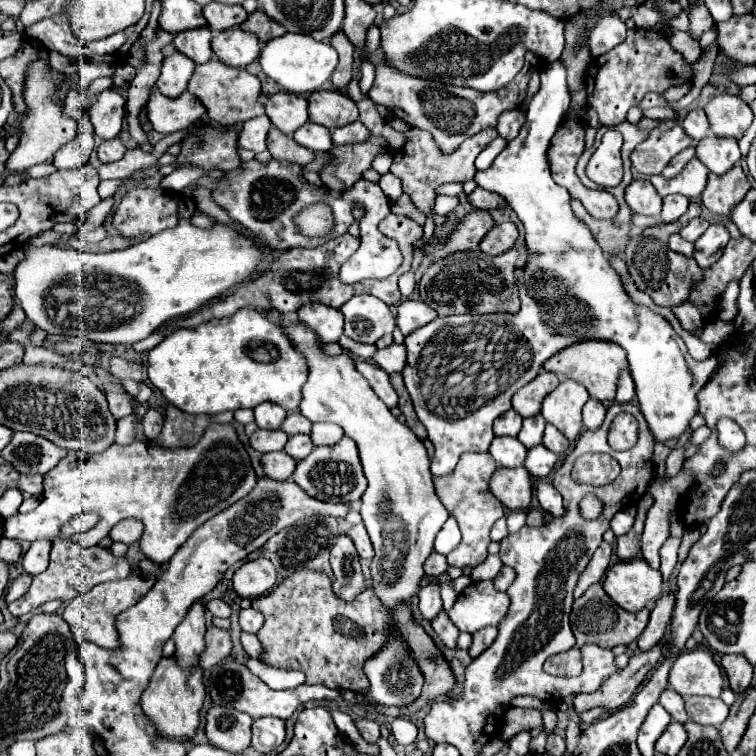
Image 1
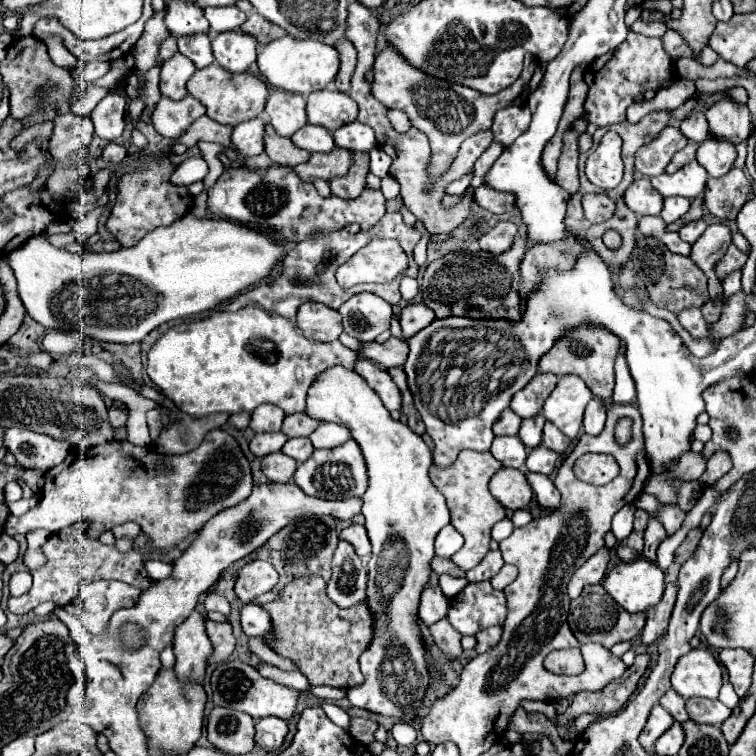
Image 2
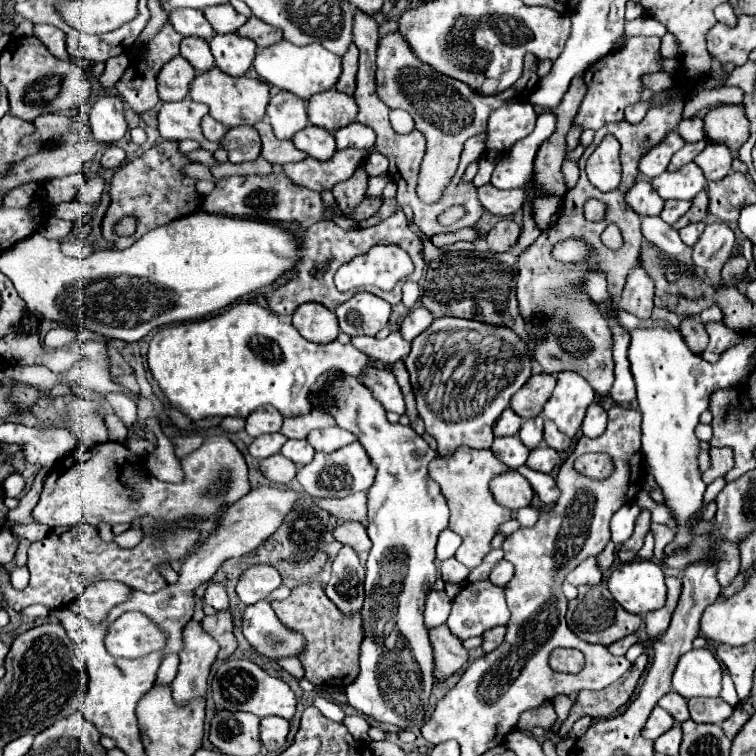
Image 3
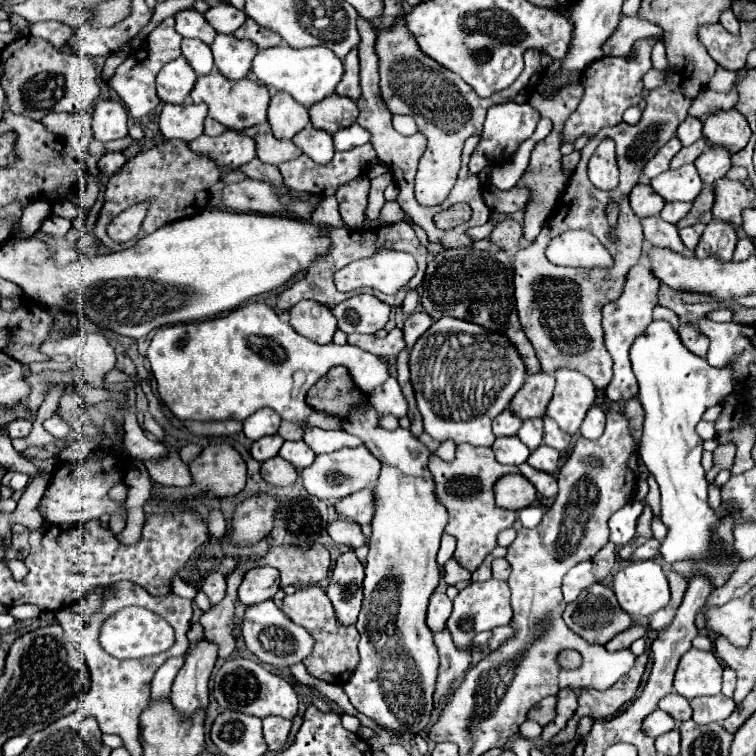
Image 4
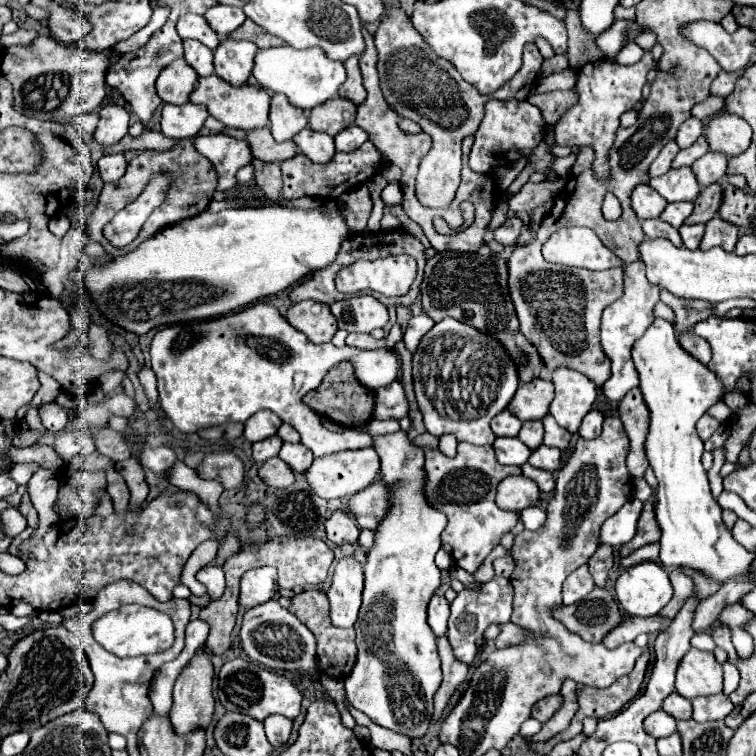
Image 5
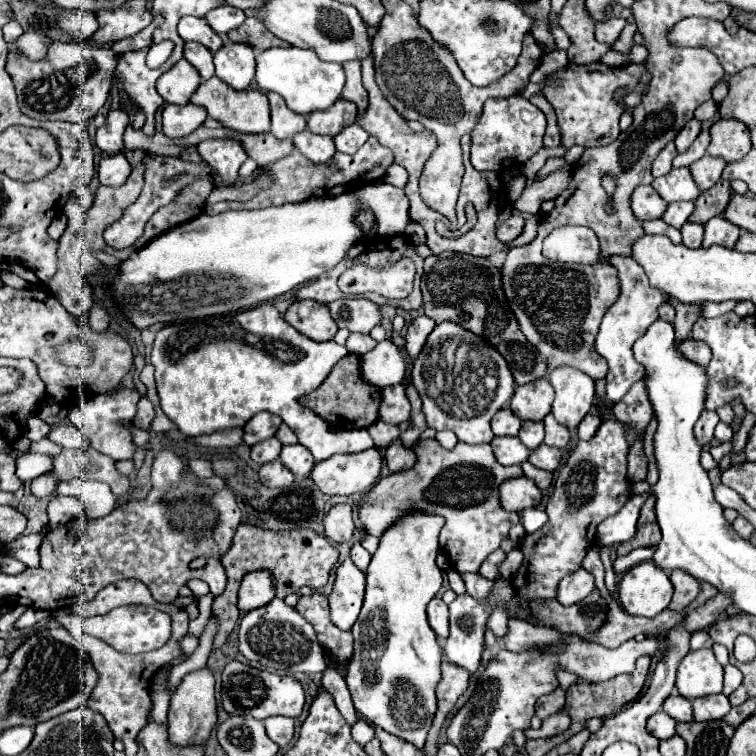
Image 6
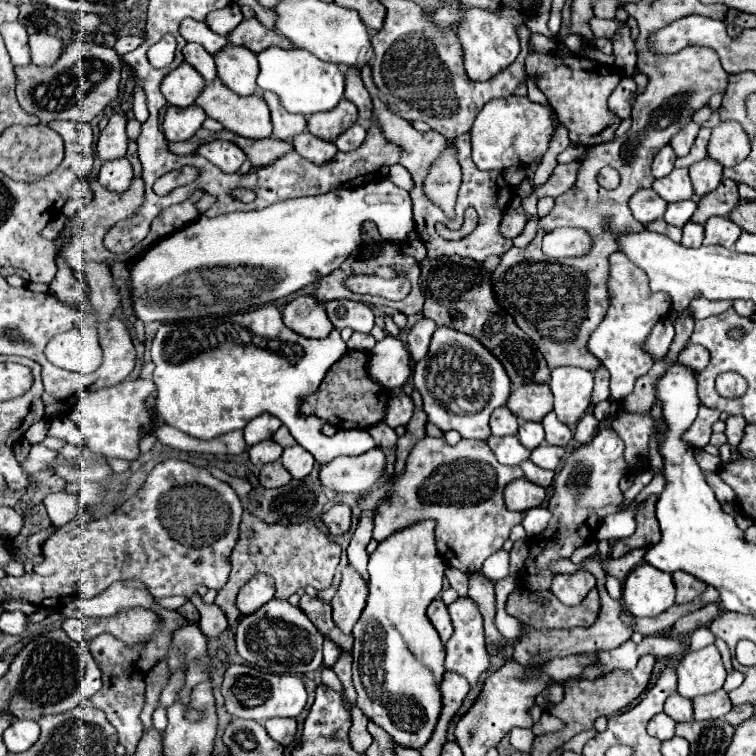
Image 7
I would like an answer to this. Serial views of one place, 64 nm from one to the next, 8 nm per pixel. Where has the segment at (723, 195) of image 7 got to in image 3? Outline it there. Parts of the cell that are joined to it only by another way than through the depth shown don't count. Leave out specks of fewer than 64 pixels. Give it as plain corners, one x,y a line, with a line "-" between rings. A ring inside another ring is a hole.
700,192
700,194
692,200
692,208
690,208
676,224
672,224
672,226
678,230
678,228
684,228
686,224
702,222
702,220
706,220
706,216
708,216
708,196
706,196
706,192

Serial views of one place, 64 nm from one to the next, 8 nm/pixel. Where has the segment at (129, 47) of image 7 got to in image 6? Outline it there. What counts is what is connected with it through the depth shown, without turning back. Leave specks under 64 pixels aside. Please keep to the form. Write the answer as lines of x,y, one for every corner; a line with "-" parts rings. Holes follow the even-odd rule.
156,14
152,24
146,26
142,32
132,36
132,38
124,38
116,44
112,44
112,50
116,54
124,54
124,52
130,52
130,50
140,50
140,48
146,48
152,44
152,32
162,24
162,14

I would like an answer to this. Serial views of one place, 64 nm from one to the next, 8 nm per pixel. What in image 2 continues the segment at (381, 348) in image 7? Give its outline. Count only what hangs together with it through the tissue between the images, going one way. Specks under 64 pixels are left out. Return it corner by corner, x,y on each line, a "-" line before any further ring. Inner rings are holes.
246,306
238,312
216,312
198,322
186,322
170,328
148,352
146,372
150,380
162,390
162,394
172,400
182,412
190,416
206,416
214,412
252,412
256,406
270,402
280,406
286,414
304,412
306,390
318,372
332,364
344,364
354,368
356,352
334,342
314,342
304,338
286,318
270,316
258,306
-
322,422
314,432
312,432
312,444
314,448
336,448
342,442
350,438
350,432
338,424

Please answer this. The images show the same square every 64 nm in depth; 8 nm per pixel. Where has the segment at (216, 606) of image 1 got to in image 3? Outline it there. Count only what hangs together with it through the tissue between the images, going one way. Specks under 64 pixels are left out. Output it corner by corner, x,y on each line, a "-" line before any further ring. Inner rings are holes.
208,586
204,600
206,600
206,604
210,604
214,610
228,610
228,608
230,608
224,586

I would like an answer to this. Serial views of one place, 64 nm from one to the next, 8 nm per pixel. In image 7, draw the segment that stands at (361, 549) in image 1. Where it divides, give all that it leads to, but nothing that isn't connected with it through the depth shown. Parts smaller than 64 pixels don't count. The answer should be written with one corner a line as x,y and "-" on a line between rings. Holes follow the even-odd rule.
336,504
336,506
332,506
330,510
324,512
322,522
326,524
328,534
332,538
342,536
342,534
350,532
350,526
352,526
352,510
350,510
348,504

